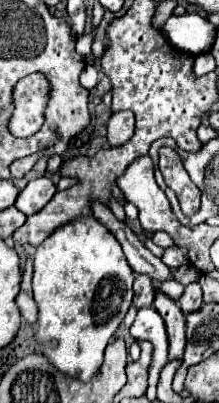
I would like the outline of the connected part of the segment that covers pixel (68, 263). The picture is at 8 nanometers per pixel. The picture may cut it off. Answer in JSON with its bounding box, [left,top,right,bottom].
[34,216,134,382]

